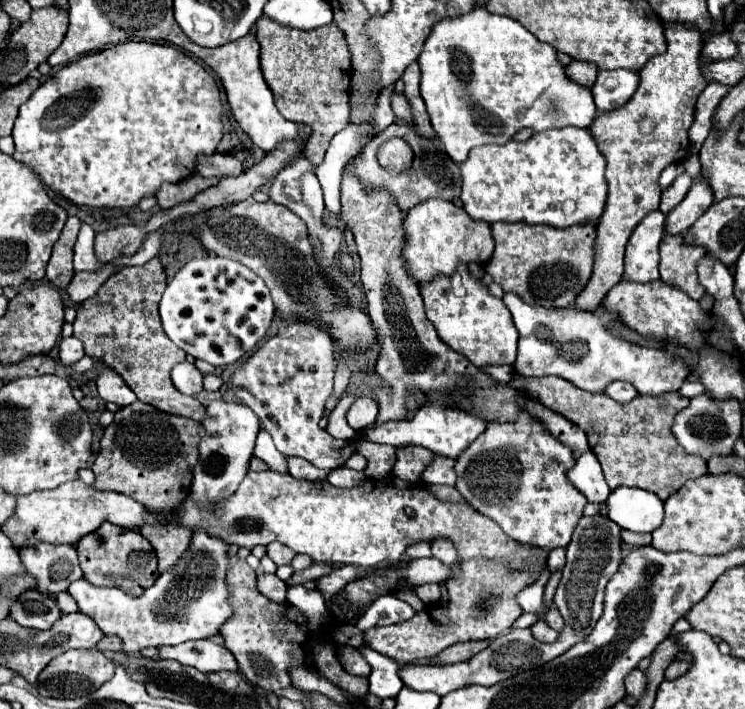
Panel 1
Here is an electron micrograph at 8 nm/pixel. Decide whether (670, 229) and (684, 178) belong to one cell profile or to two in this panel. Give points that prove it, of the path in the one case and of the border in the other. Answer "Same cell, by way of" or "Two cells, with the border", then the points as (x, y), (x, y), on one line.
Two cells, with the border (666, 216), (667, 213), (670, 213), (685, 199), (693, 186), (694, 179)

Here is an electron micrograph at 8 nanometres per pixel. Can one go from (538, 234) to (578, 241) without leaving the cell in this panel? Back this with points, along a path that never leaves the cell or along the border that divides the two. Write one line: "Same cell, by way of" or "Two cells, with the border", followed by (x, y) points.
Same cell, by way of (566, 235)

